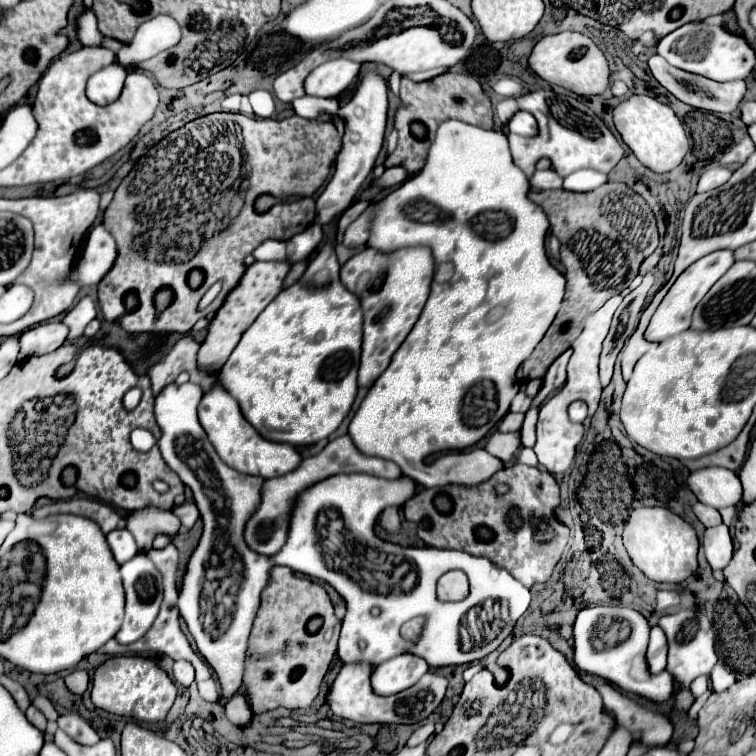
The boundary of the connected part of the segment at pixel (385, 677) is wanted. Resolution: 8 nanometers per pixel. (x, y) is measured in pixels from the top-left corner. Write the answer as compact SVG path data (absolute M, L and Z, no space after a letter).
M396 655L372 671L372 689L376 695L394 695L412 687L424 673L428 663L416 655Z

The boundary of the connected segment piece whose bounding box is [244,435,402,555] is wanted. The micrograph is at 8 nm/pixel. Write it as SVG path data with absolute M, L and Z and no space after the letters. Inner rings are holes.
M348 435L336 437L334 441L330 441L318 455L302 459L302 463L282 475L282 477L274 477L274 479L266 479L264 487L262 487L262 503L256 509L256 513L248 519L246 523L246 543L250 549L254 549L260 555L274 555L280 551L280 547L286 541L286 533L288 533L288 513L292 509L292 501L296 499L296 495L314 485L316 481L322 481L324 477L336 475L336 473L368 473L374 477L382 477L382 479L398 479L402 475L400 467L388 459L380 459L380 457L368 457L364 453L360 453L356 449L356 445L352 443L352 439Z

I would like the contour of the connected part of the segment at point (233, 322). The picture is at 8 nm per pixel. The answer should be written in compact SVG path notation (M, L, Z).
M256 261L254 265L250 265L246 269L246 273L240 279L240 283L236 285L236 289L228 295L228 299L224 301L224 305L218 309L216 317L212 319L212 323L208 327L208 337L198 351L198 363L204 371L216 373L218 369L222 369L222 365L230 357L232 349L238 345L242 333L256 321L256 317L266 309L266 305L280 293L282 281L284 281L288 269L290 269L290 265L286 265L286 263L264 263L264 261Z

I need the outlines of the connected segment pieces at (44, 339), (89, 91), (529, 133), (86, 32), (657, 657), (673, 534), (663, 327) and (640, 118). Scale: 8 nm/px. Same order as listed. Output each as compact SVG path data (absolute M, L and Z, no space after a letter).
M44 323L32 327L20 335L20 353L30 355L46 355L58 349L66 341L68 329L64 323Z
M110 63L96 71L86 83L86 95L96 105L110 105L120 97L126 71L120 63Z
M518 111L510 121L508 121L508 131L522 135L522 137L534 137L538 133L538 125L536 119L526 113L526 111Z
M90 9L78 19L78 37L80 37L82 45L100 45L100 41L102 41L102 33L98 31L96 17Z
M652 627L650 631L650 645L648 645L648 653L646 653L646 659L648 659L648 665L650 665L650 673L660 673L664 671L664 665L666 665L666 635L660 627Z
M662 507L632 509L624 525L624 547L632 563L652 581L666 581L666 577L690 577L696 567L698 537L692 525Z
M724 249L724 251L714 251L714 253L710 253L710 255L702 257L702 259L698 259L696 263L692 263L692 265L674 281L674 285L670 287L670 291L666 293L666 297L664 297L662 303L658 305L656 313L654 313L652 319L650 319L650 325L648 325L646 333L644 333L644 337L646 337L648 341L660 343L660 341L664 341L664 339L668 339L668 337L672 337L672 335L678 335L678 333L686 331L686 329L690 327L690 319L692 319L694 307L696 307L696 305L700 303L700 299L708 293L708 289L732 267L732 263L734 263L734 255L732 255L732 251L728 251L728 249Z
M632 95L630 99L614 107L614 125L622 135L622 141L636 155L636 159L654 173L666 173L678 167L684 155L690 151L690 137L684 131L682 121L674 115L674 111L668 105L648 95Z

